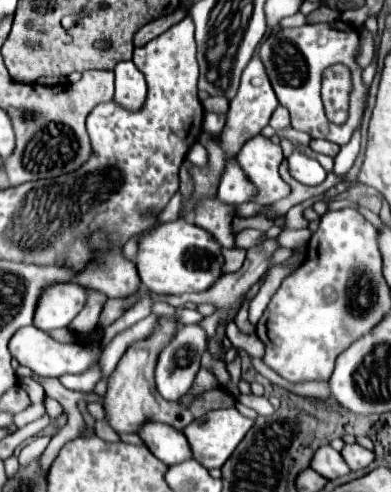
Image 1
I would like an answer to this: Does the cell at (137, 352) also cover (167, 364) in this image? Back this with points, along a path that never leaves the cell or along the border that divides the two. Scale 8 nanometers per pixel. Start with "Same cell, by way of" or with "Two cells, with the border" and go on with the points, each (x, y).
Two cells, with the border (179, 327), (173, 339), (168, 343), (168, 346), (160, 353), (155, 370), (155, 384), (158, 393), (166, 401), (179, 402)

